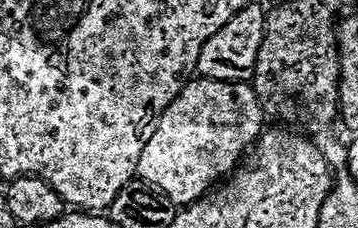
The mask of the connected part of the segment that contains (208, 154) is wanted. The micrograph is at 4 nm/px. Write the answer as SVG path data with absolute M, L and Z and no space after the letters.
M206 78L192 79L184 84L183 91L176 96L171 107L156 124L153 138L149 138L139 159L138 179L176 206L193 203L211 188L209 186L214 180L222 181L236 167L234 164L238 162L239 155L247 147L248 151L258 141L265 128L262 107L264 108L264 105L250 83Z

